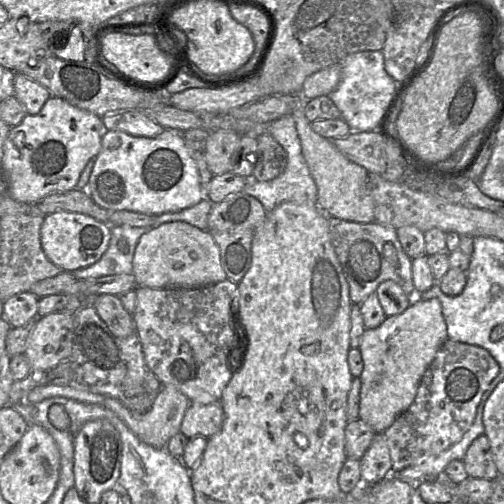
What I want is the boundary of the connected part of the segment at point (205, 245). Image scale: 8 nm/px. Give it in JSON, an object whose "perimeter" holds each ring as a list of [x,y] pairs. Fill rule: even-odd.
{"perimeter":[[[169,222],[152,228],[143,234],[135,248],[133,276],[137,287],[192,289],[223,282],[227,275],[221,266],[220,251],[210,233],[202,231],[186,222]]]}

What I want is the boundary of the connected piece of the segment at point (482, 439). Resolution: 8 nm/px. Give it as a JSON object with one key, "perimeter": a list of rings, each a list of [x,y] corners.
{"perimeter":[[[485,435],[477,437],[471,443],[462,462],[469,478],[494,480],[499,476],[489,439]]]}

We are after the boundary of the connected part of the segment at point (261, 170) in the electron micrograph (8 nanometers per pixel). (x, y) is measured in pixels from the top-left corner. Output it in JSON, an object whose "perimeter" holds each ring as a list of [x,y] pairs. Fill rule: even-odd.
{"perimeter":[[[269,133],[260,135],[256,139],[258,151],[252,179],[259,182],[275,179],[286,168],[287,154]]]}

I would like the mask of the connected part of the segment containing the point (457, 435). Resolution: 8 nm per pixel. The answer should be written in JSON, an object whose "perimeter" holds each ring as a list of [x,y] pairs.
{"perimeter":[[[447,339],[425,371],[413,403],[383,432],[390,453],[391,474],[419,465],[459,442],[475,419],[483,393],[498,373],[499,365],[486,349]]]}

